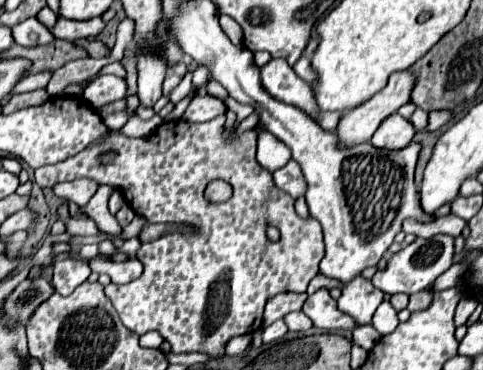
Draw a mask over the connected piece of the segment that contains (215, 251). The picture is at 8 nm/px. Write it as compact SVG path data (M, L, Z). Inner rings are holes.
M222 114L202 124L188 124L184 120L164 122L146 140L108 132L100 140L92 142L84 152L36 170L36 184L40 188L52 188L56 182L66 180L90 178L98 184L120 188L134 212L144 216L148 222L186 222L198 228L198 234L168 232L154 242L142 244L142 248L136 252L136 258L142 260L144 274L130 284L106 286L106 296L110 298L124 326L138 334L160 330L164 340L170 342L172 352L220 354L232 336L257 331L262 326L266 302L280 292L306 292L306 286L318 274L318 264L324 256L320 223L317 220L300 220L294 210L294 198L290 198L286 192L280 192L272 182L272 174L256 162L256 130L248 130L230 142L230 132L222 130L225 119L225 114ZM104 148L116 148L118 156L112 164L100 166L96 164L96 156L104 152ZM216 178L226 180L234 188L234 196L224 204L210 204L204 198L206 184ZM272 220L276 220L276 228L280 230L280 242L270 242L266 236L266 226L272 226Z

